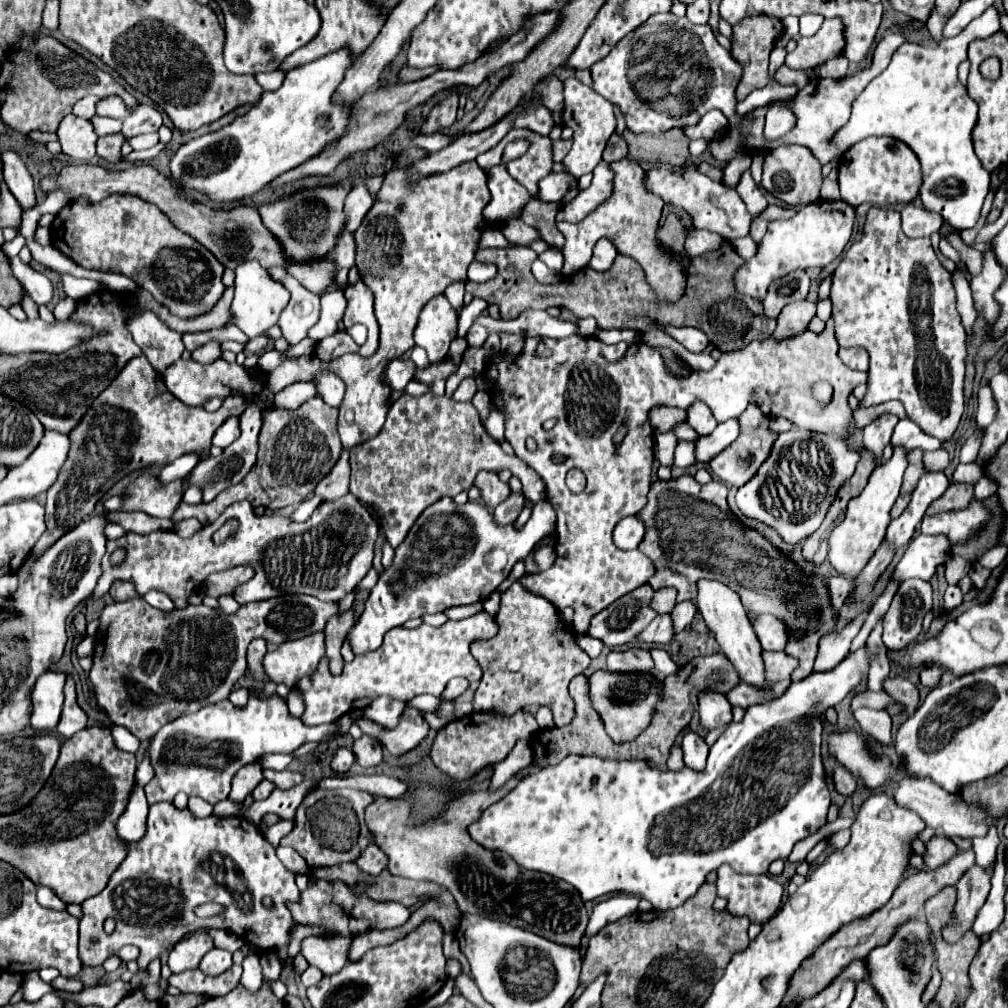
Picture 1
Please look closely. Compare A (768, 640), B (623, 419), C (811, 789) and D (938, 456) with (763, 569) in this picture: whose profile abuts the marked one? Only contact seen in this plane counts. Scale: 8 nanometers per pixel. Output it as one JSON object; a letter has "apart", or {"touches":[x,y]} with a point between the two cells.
{"A":{"touches":[778,618]},"B":{"touches":[651,560]},"C":{"touches":[803,677]},"D":"apart"}

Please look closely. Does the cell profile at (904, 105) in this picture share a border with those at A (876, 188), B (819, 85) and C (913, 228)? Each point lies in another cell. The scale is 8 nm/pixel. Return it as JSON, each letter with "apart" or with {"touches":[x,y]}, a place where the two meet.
{"A":{"touches":[904,143]},"B":{"touches":[858,95]},"C":{"touches":[933,211]}}

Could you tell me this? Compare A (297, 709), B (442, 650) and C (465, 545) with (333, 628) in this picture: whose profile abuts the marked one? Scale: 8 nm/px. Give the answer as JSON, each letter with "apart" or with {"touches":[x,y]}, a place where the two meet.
{"A":"apart","B":{"touches":[329,668]},"C":{"touches":[349,630]}}

